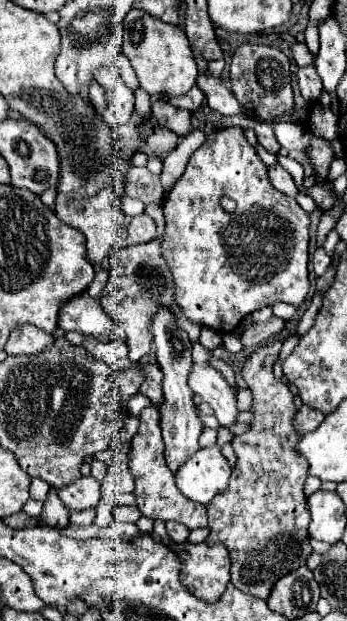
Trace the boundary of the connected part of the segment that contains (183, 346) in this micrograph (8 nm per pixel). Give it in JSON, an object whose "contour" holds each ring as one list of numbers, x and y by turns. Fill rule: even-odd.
{"contour":[[161,309,155,313,153,325,153,343,157,347,157,363,163,371,163,401,157,405,159,415,161,415,161,431,163,431,163,443,165,443,165,461,173,473,199,449,199,437,203,433,203,423,197,415,197,405,193,401,195,393,191,391,187,379,193,369,193,359,191,359,191,341,185,331,181,331,175,323,175,317]]}

